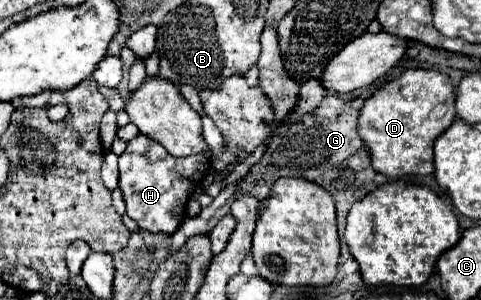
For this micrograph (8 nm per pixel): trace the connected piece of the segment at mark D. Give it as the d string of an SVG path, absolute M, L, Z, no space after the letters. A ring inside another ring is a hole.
M407 69L364 101L358 117L358 133L371 149L373 169L385 177L431 175L433 141L455 121L455 87L445 73Z

